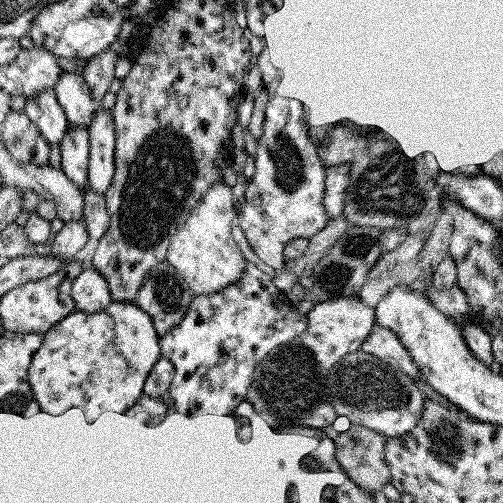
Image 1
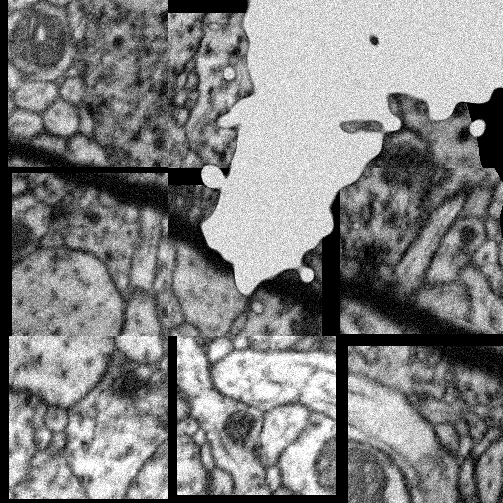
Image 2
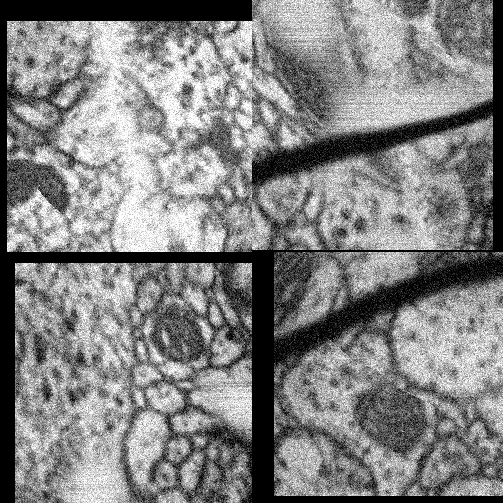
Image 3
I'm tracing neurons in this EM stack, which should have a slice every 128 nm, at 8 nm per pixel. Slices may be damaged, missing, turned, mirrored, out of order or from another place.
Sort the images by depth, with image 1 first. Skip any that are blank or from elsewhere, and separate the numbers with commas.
1, 3, 2

